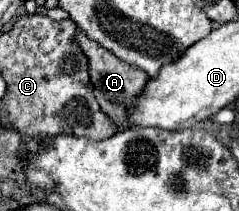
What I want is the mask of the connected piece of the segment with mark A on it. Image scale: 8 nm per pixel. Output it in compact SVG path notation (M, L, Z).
M77 29L77 35L75 35L75 41L79 43L81 51L85 53L87 61L89 61L89 75L91 75L91 83L93 83L93 93L103 109L103 113L111 115L119 125L125 127L125 105L133 103L133 99L139 95L139 91L145 87L145 79L147 79L147 73L141 71L139 67L135 65L129 65L121 59L117 59L111 51L103 49L97 41L91 41L83 31Z

